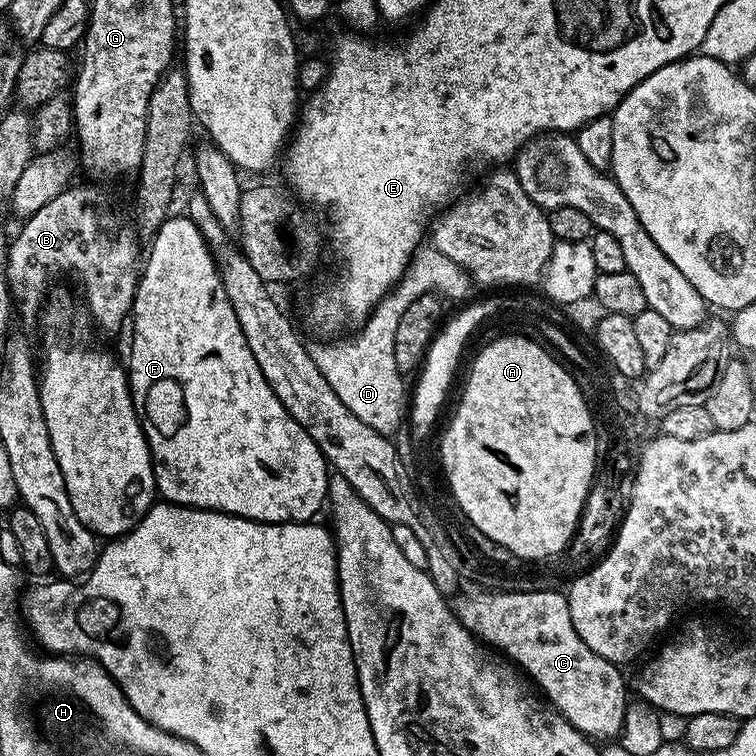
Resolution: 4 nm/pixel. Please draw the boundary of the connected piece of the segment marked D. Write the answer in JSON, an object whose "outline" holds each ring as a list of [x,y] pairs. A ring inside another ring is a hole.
{"outline":[[[424,246],[417,251],[416,255],[412,257],[412,263],[409,264],[407,272],[404,273],[404,276],[401,278],[399,284],[380,301],[379,304],[373,308],[371,315],[368,316],[366,320],[359,325],[360,333],[357,336],[352,336],[349,340],[334,340],[338,338],[332,338],[329,344],[312,344],[310,351],[314,362],[318,366],[318,370],[322,370],[322,374],[326,378],[326,382],[330,382],[330,386],[334,390],[334,394],[338,394],[338,398],[342,398],[342,406],[346,406],[346,410],[350,410],[350,414],[354,414],[358,418],[362,418],[362,422],[366,422],[366,426],[374,426],[374,430],[378,430],[383,434],[383,436],[391,437],[392,432],[396,432],[400,428],[400,423],[402,425],[406,420],[406,396],[404,400],[404,380],[405,377],[398,370],[398,362],[394,362],[394,330],[398,330],[398,321],[402,319],[402,313],[405,312],[406,306],[410,306],[410,302],[414,302],[414,298],[422,298],[422,294],[427,292],[436,293],[436,294],[445,294],[444,292],[453,292],[456,296],[464,296],[468,292],[468,287],[473,287],[474,281],[467,272],[464,271],[463,267],[459,263],[455,264],[453,257],[447,252],[440,252],[437,248],[431,246]]]}

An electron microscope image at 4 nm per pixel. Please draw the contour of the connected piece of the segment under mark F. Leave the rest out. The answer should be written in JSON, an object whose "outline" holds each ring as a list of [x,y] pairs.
{"outline":[[[187,214],[169,215],[166,222],[162,222],[162,226],[158,230],[158,234],[150,241],[149,250],[146,252],[146,259],[142,264],[140,281],[136,287],[136,297],[132,303],[132,311],[130,313],[130,328],[132,324],[132,349],[128,352],[128,360],[126,359],[126,371],[128,374],[128,386],[132,390],[132,404],[136,407],[136,414],[140,418],[140,424],[144,428],[144,437],[148,443],[148,449],[152,451],[152,469],[156,475],[157,493],[167,503],[178,504],[181,508],[201,508],[202,510],[210,510],[211,512],[225,512],[231,516],[241,516],[247,520],[254,522],[262,522],[263,524],[307,524],[315,521],[316,516],[320,512],[320,507],[325,507],[328,498],[328,481],[330,479],[330,465],[325,460],[322,450],[318,450],[318,446],[314,442],[314,438],[310,438],[310,434],[306,434],[306,430],[302,430],[302,426],[295,420],[286,410],[286,406],[282,406],[282,402],[278,398],[278,394],[274,394],[274,390],[270,390],[270,382],[266,382],[266,378],[262,378],[262,370],[258,370],[258,362],[254,362],[254,354],[250,354],[250,346],[246,346],[246,334],[242,334],[242,326],[238,326],[238,314],[234,314],[234,306],[230,306],[230,298],[226,298],[226,290],[222,286],[222,278],[220,272],[216,269],[216,259],[212,257],[212,251],[208,249],[208,243],[202,238],[202,234],[198,230],[198,226],[194,226],[194,222]]]}

